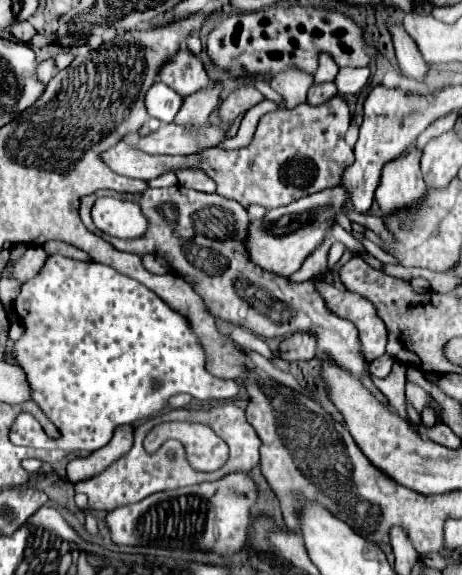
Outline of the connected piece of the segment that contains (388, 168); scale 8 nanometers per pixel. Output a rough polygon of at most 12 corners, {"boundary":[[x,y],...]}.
{"boundary":[[421,150],[383,166],[375,198],[383,214],[425,196]]}

